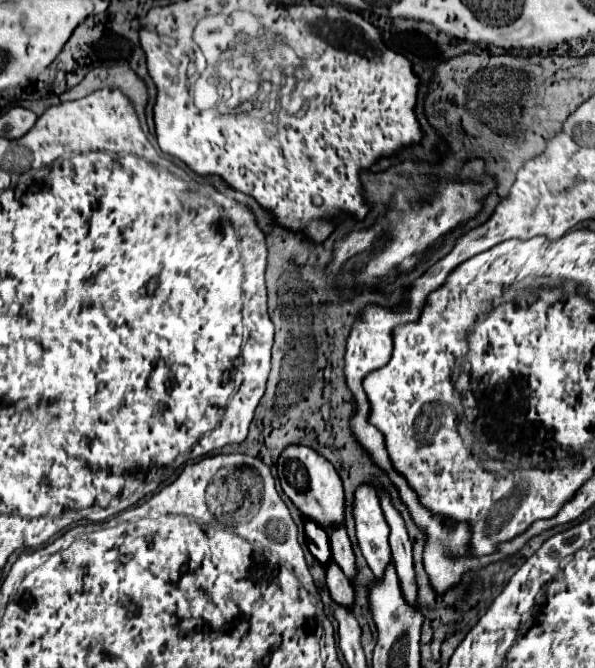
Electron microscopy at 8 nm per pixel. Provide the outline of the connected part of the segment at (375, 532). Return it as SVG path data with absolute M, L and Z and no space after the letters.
M361 484L355 490L353 500L353 518L355 518L355 536L365 556L369 568L377 578L385 572L389 564L389 526L385 526L385 516L377 502L377 490L371 484Z

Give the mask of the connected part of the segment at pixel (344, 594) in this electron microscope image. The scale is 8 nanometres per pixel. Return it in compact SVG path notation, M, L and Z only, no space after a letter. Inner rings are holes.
M333 560L325 566L325 578L327 578L327 588L331 592L331 598L335 602L349 602L349 606L353 606L351 582Z

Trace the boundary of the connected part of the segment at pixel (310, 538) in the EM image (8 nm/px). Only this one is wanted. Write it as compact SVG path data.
M305 518L303 520L305 524L305 534L307 534L307 548L309 552L325 566L325 562L331 560L331 554L329 554L329 536L327 532L313 520Z

